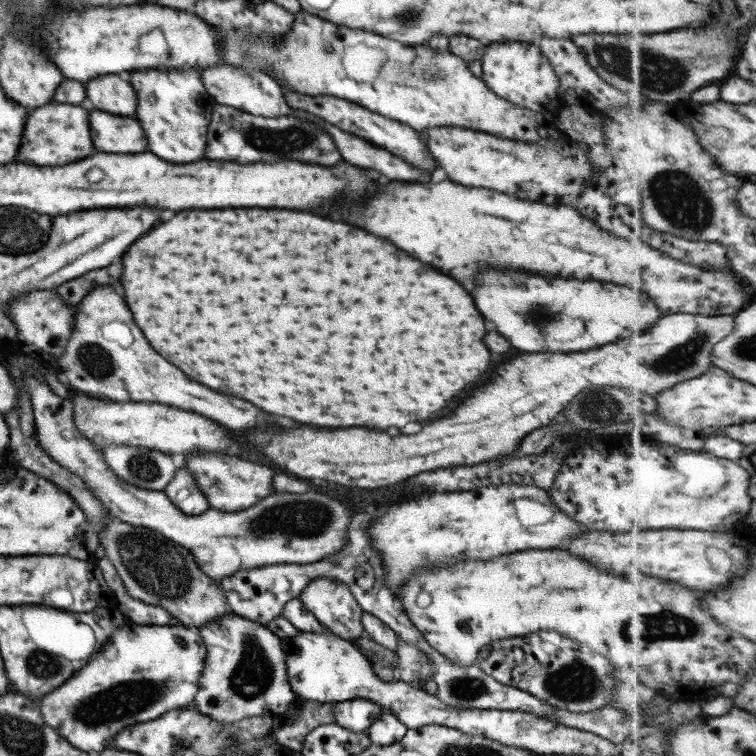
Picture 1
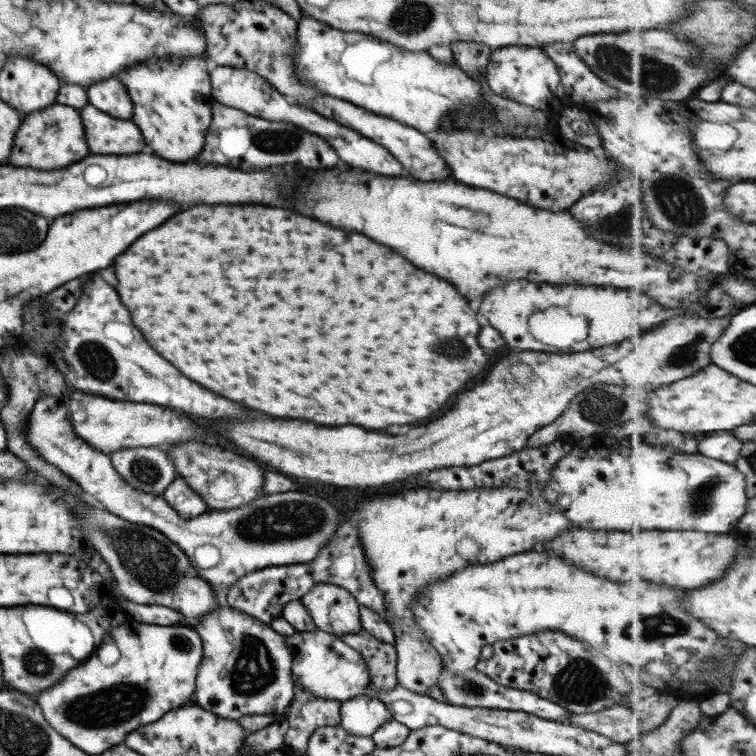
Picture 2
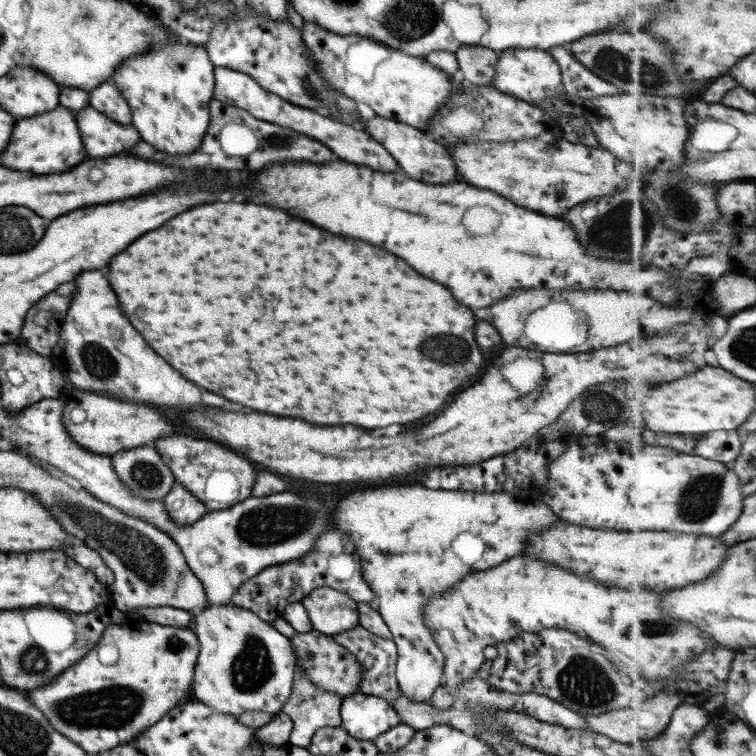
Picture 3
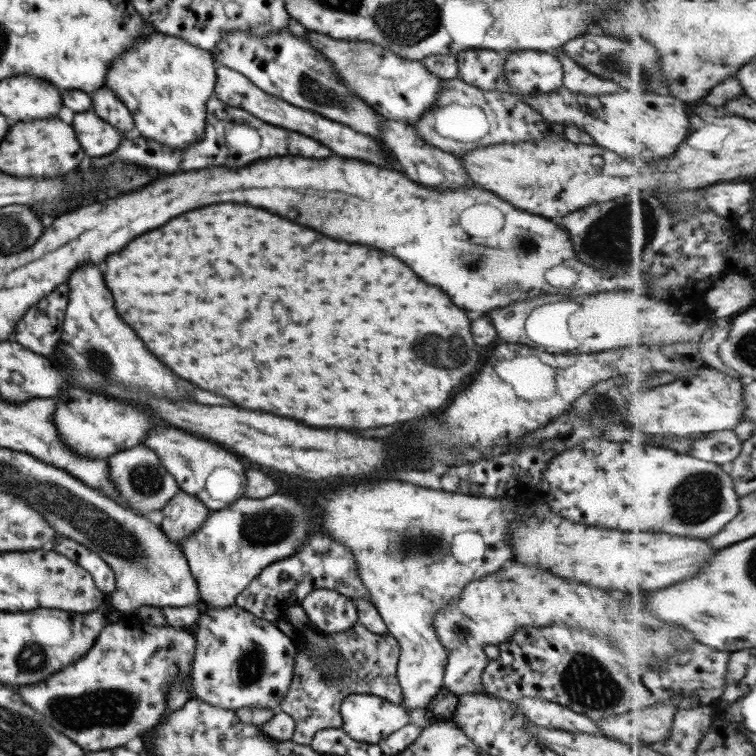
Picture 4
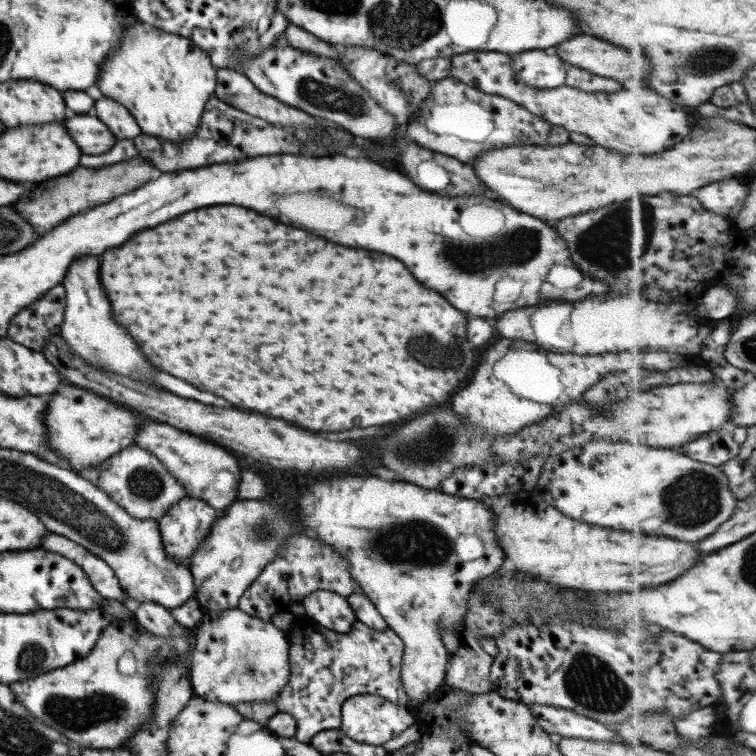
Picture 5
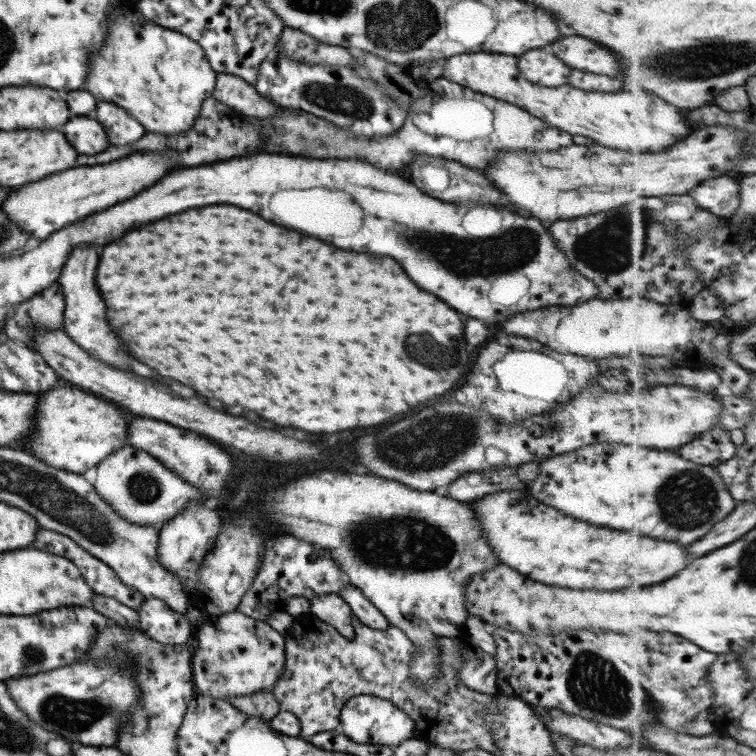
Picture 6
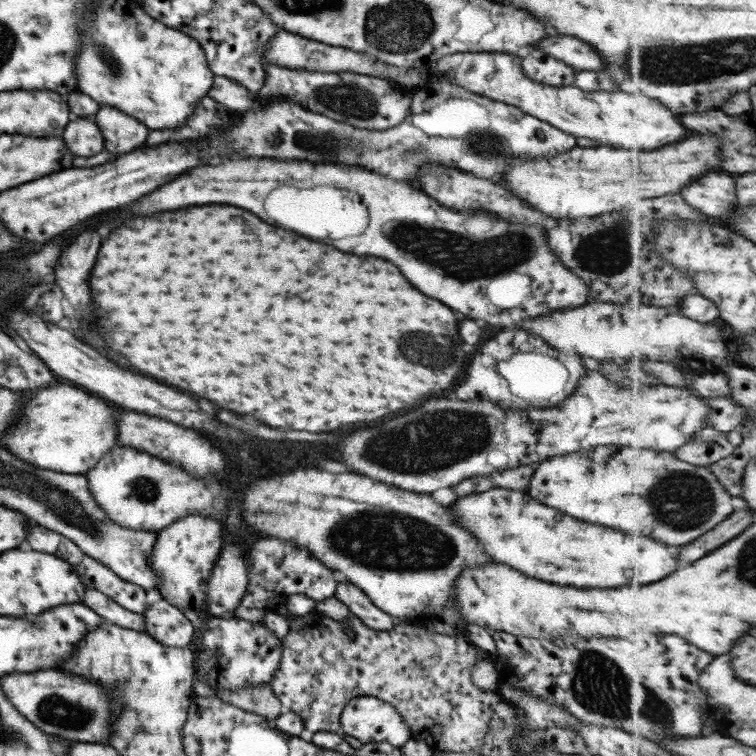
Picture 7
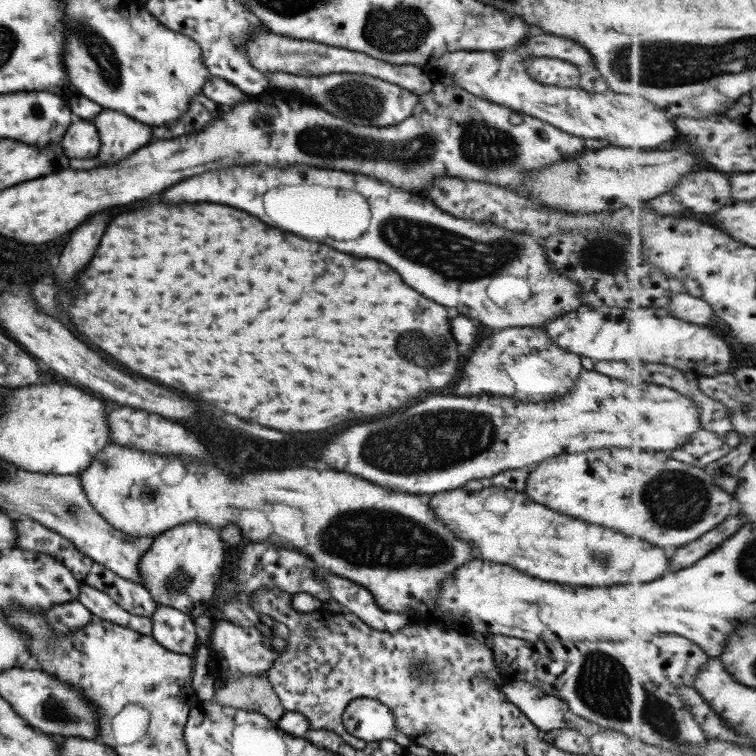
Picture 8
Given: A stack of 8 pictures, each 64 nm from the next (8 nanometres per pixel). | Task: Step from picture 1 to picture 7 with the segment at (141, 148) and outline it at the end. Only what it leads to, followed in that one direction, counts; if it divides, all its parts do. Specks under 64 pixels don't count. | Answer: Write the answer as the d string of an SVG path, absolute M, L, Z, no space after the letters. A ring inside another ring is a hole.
M72 117L65 125L65 130L61 134L63 144L73 156L93 156L103 150L103 138L99 128L83 118Z

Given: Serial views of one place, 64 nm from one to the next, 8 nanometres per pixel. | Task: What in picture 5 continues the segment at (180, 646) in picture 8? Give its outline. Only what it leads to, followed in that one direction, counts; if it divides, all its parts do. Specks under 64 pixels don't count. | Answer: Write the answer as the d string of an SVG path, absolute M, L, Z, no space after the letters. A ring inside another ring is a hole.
M155 602L135 604L134 625L140 625L153 636L181 636L187 634L187 628L178 625L170 609Z

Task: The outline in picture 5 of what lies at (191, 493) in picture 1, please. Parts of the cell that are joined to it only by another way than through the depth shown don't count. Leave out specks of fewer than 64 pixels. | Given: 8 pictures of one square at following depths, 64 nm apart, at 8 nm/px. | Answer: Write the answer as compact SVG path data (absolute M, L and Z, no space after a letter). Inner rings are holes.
M184 496L157 520L163 551L167 557L189 568L193 551L205 539L216 521L218 510L207 503Z

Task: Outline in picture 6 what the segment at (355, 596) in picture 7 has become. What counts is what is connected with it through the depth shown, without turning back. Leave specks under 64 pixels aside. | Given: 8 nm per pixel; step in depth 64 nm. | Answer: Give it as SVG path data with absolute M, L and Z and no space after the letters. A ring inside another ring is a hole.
M351 585L343 588L338 594L356 619L359 619L365 626L373 629L386 629L390 622L375 608L369 600Z

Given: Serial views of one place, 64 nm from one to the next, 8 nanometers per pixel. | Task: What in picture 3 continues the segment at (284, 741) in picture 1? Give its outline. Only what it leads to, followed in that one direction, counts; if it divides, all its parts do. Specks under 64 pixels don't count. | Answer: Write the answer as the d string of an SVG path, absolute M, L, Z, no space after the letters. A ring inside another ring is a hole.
M295 668L291 692L287 700L281 707L292 722L292 729L288 736L287 744L308 748L311 737L316 730L324 726L339 727L340 726L340 702L342 698L335 693L330 693L319 688L301 668Z

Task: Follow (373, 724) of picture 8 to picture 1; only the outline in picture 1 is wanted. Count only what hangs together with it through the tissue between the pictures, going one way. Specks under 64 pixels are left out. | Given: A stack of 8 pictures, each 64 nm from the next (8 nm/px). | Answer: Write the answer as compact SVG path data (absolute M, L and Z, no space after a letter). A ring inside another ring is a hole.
M353 699L334 703L332 713L336 725L351 732L365 732L368 725L380 714L377 703L365 699Z

